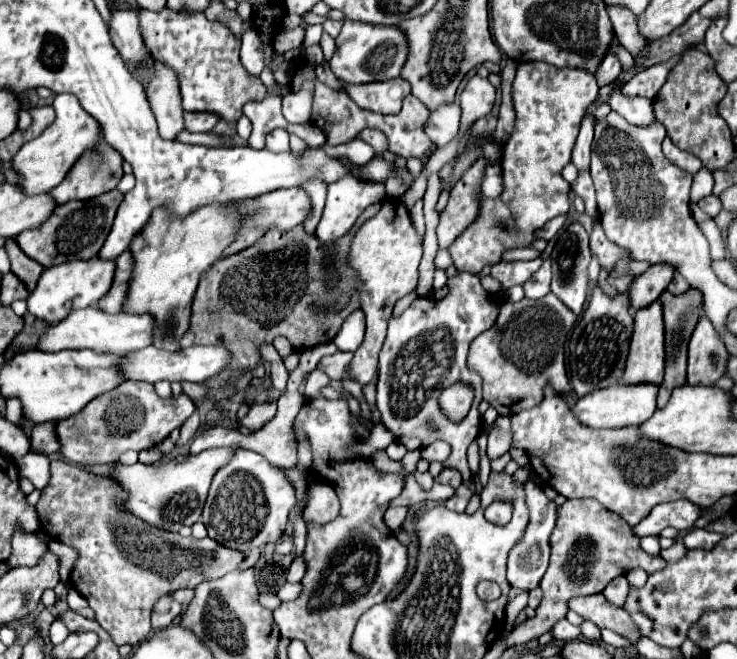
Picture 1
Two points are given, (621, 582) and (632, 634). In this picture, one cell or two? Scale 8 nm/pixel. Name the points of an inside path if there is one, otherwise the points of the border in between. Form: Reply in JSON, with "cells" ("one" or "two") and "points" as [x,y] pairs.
{"cells":"two","points":[[603,593],[603,596],[605,596],[607,602],[610,602],[615,608],[624,609]]}

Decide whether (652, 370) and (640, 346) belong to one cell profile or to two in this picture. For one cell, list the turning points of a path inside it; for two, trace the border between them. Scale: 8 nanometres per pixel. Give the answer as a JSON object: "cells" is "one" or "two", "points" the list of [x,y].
{"cells":"one","points":[[642,358]]}

